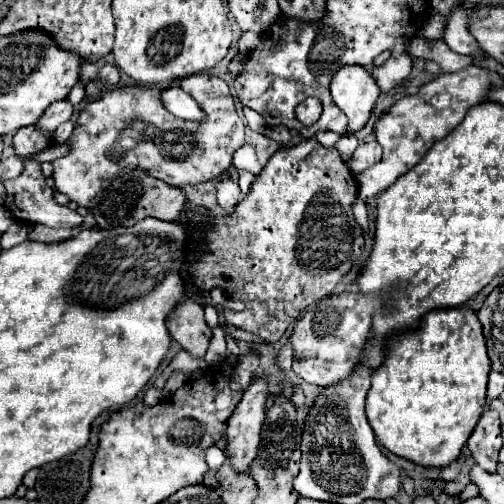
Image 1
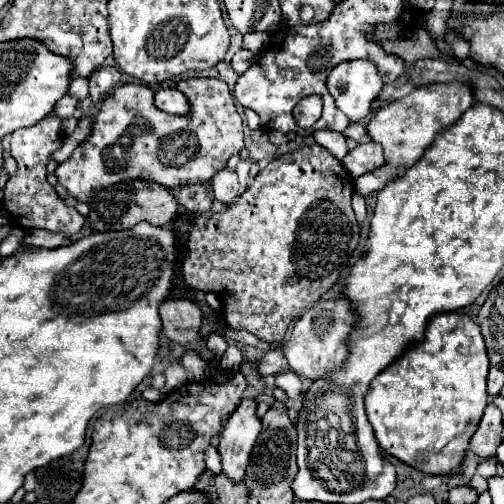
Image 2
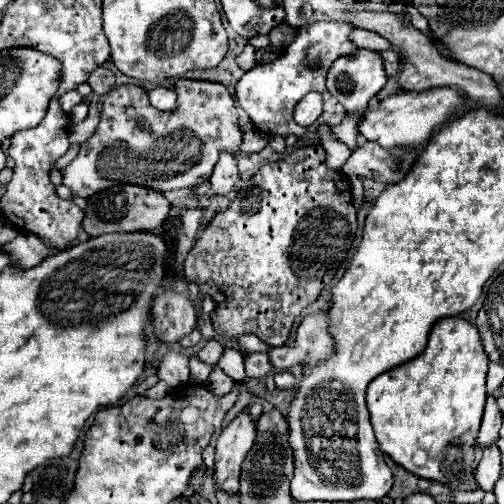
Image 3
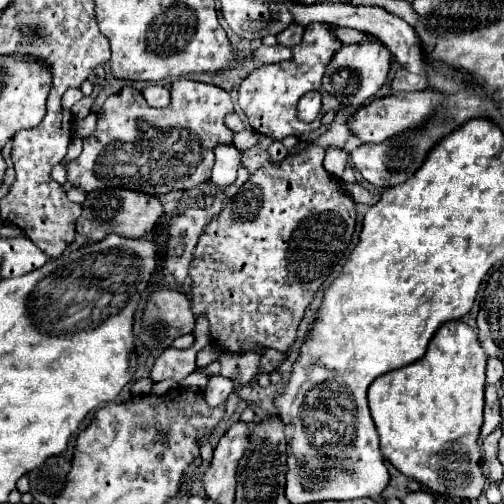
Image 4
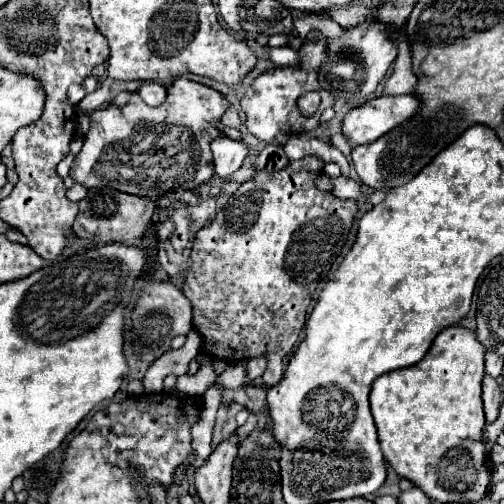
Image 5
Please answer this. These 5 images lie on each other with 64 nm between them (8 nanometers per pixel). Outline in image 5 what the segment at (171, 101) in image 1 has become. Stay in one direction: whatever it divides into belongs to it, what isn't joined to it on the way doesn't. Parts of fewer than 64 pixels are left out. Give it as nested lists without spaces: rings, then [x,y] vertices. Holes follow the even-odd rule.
[[[144,82],[140,88],[140,98],[148,104],[148,106],[160,106],[164,102],[164,96],[166,96],[166,88],[156,84],[156,82]]]

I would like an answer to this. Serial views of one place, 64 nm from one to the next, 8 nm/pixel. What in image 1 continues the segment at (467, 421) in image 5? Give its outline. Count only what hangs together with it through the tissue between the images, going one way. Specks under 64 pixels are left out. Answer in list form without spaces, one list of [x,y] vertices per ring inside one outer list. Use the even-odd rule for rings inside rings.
[[[466,306],[428,312],[418,330],[392,338],[384,364],[372,374],[366,416],[378,444],[418,466],[446,468],[458,460],[486,408],[488,372],[490,358],[476,312]]]

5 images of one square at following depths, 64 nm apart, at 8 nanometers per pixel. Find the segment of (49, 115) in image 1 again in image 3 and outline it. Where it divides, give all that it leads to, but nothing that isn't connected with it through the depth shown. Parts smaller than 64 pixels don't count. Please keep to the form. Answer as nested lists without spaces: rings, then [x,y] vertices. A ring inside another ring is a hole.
[[[70,90],[70,92],[66,92],[62,98],[60,98],[60,106],[62,106],[62,110],[66,112],[66,114],[70,114],[70,110],[76,106],[76,104],[80,104],[82,102],[82,96],[76,92],[76,90]]]

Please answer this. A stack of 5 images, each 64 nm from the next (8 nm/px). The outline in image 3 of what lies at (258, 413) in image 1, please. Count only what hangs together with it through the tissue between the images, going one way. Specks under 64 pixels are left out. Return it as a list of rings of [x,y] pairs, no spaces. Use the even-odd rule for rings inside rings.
[[[246,410],[236,416],[220,434],[216,442],[216,462],[214,462],[214,490],[224,490],[228,494],[238,492],[240,464],[252,442],[256,438],[254,420]]]

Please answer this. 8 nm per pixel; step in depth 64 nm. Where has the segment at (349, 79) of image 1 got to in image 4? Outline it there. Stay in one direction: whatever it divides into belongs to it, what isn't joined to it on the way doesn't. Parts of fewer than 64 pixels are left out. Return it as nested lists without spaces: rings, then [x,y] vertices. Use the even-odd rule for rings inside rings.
[[[366,34],[366,40],[362,40],[360,44],[344,44],[340,50],[334,52],[332,60],[326,66],[322,86],[326,92],[342,92],[338,98],[344,106],[358,108],[382,88],[390,64],[392,64],[392,54],[388,52],[388,48],[376,36]]]

